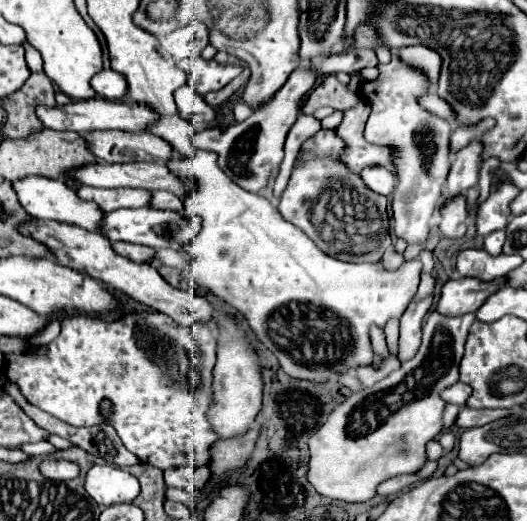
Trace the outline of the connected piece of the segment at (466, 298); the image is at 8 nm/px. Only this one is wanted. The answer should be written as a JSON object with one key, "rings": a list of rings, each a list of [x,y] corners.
{"rings":[[[451,278],[443,284],[435,310],[449,318],[477,312],[485,298],[489,298],[489,294],[497,292],[501,286],[505,286],[505,278],[491,282],[481,282],[477,278]]]}

